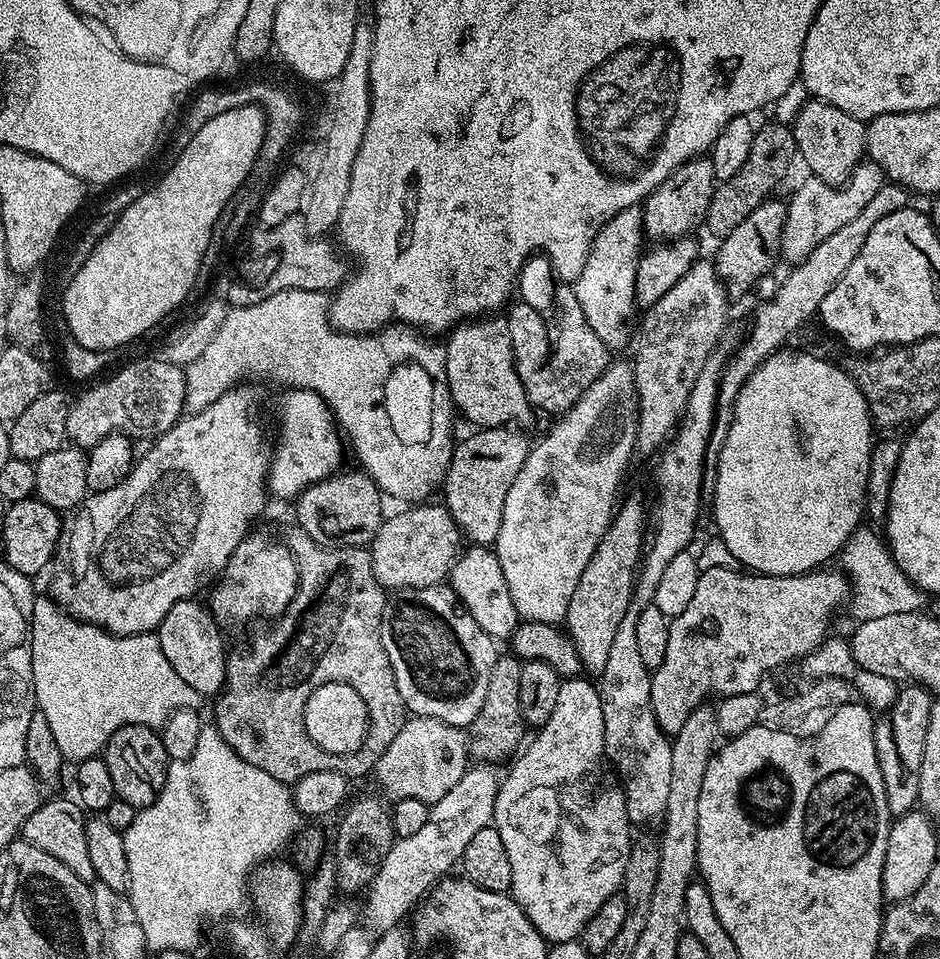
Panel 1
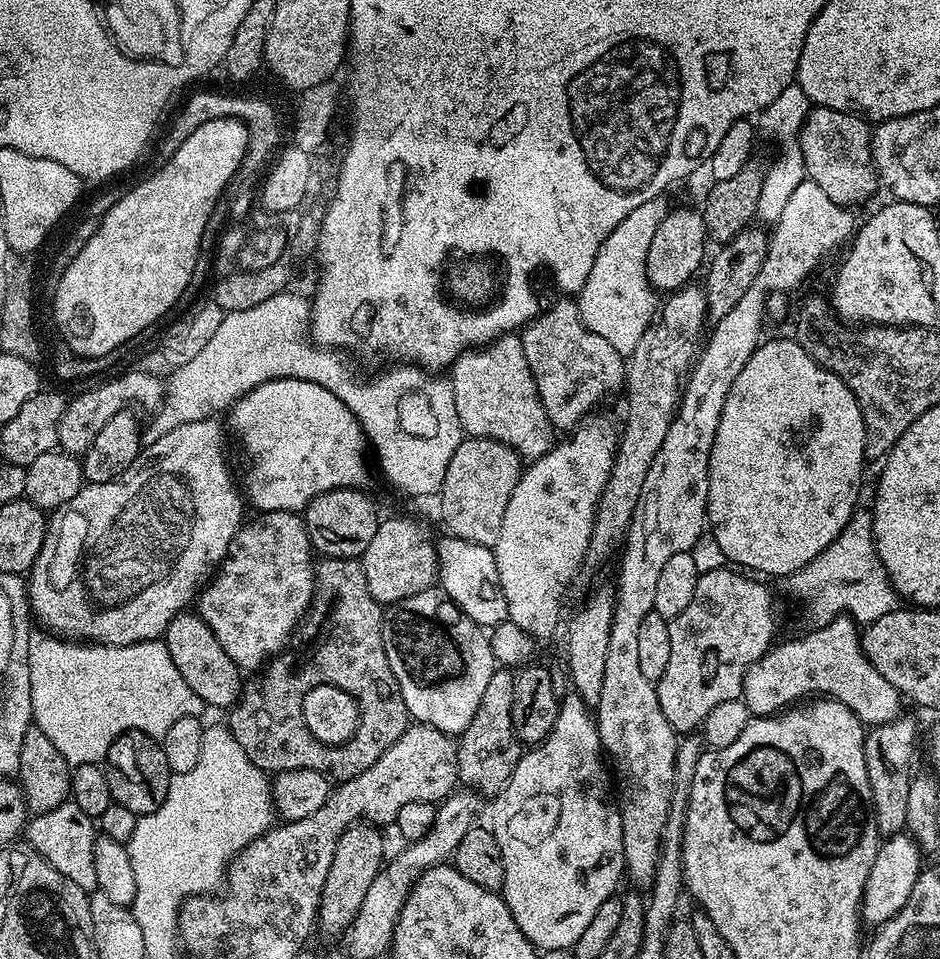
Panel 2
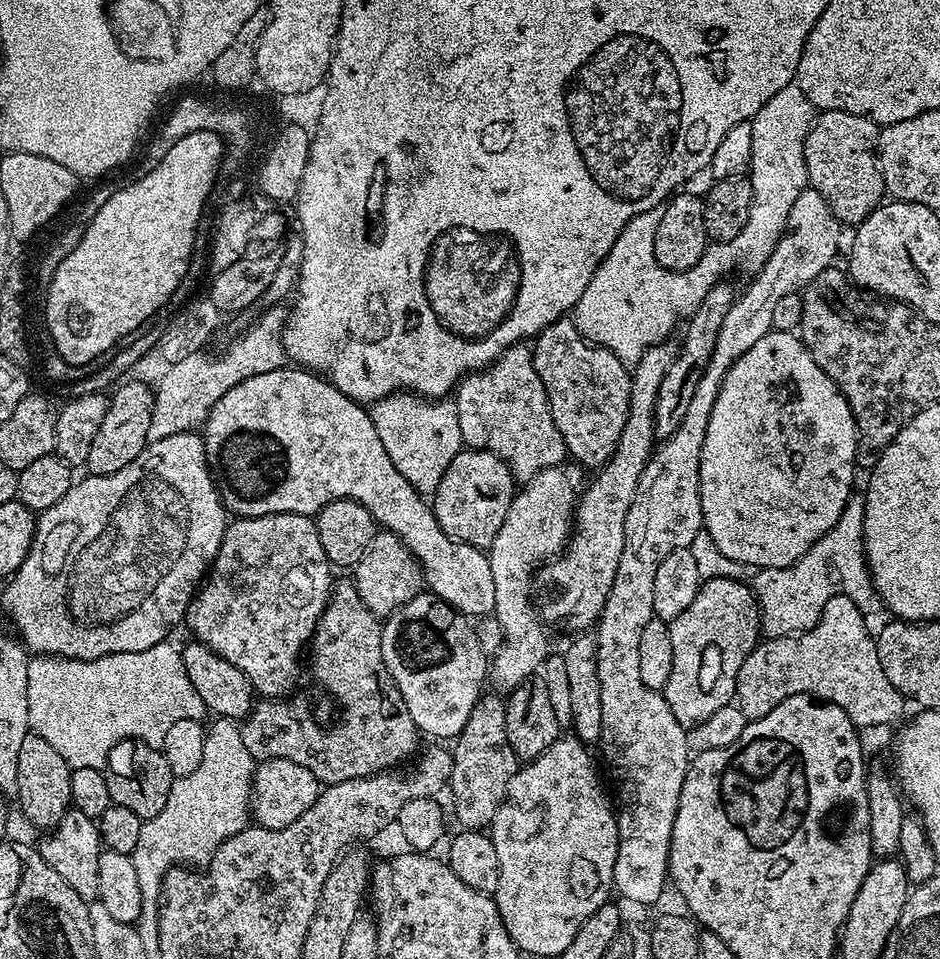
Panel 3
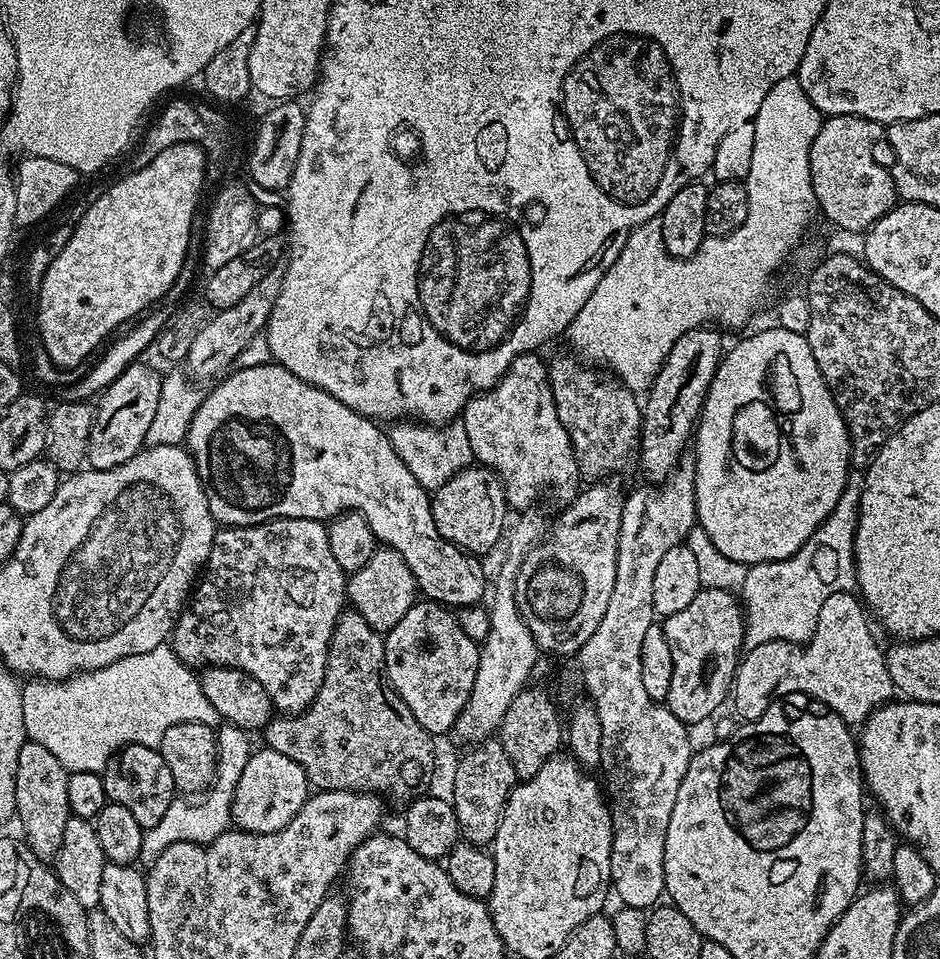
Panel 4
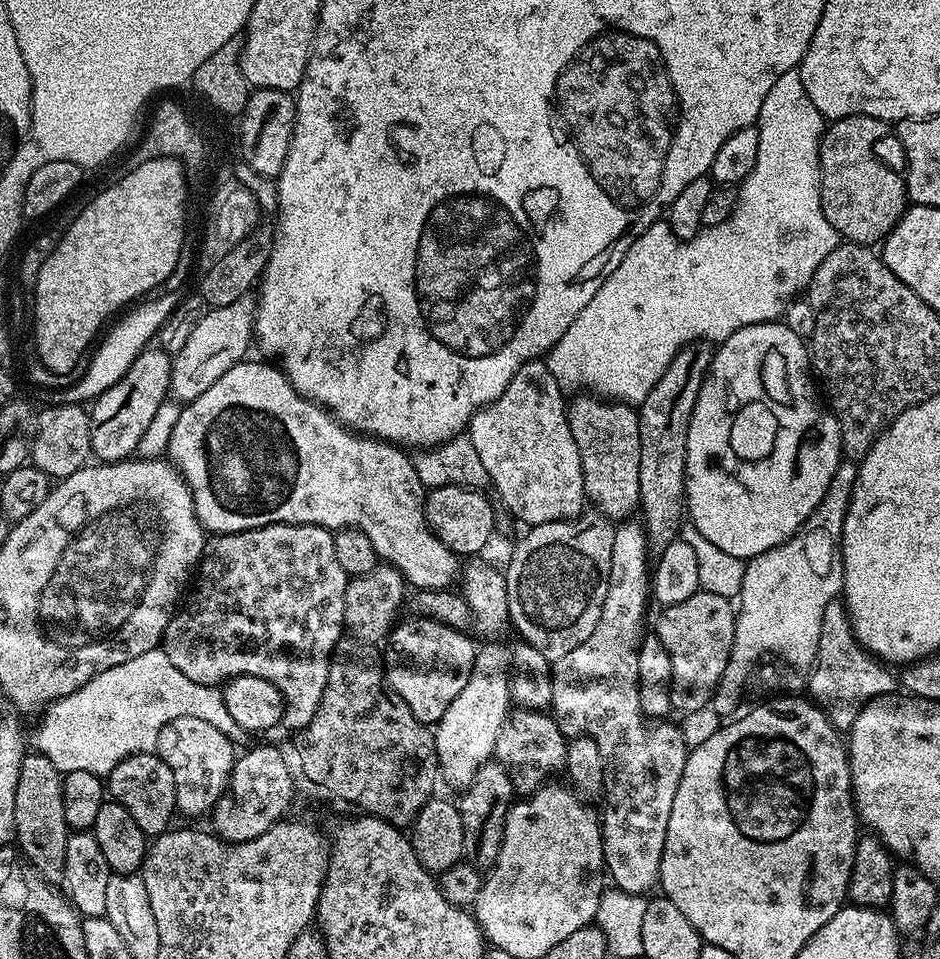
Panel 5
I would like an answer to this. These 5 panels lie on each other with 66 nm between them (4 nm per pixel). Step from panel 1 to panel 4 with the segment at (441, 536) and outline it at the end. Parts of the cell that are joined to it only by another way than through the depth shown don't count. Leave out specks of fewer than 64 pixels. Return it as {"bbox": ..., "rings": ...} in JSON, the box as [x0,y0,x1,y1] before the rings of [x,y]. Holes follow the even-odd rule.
{"bbox":[346,546,417,634],"rings":[[[377,546],[362,570],[347,577],[346,600],[375,632],[386,634],[402,618],[402,614],[406,614],[406,610],[410,610],[410,606],[417,603],[416,579],[414,574],[410,574],[410,566],[402,562],[400,554],[392,548]]]}

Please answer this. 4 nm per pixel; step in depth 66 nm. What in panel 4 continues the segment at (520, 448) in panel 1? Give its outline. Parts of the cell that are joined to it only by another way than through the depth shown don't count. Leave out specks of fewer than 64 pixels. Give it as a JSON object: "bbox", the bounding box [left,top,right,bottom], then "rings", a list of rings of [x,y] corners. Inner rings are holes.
{"bbox":[432,466,509,558],"rings":[[[483,466],[462,469],[451,476],[441,488],[435,489],[432,496],[434,526],[438,526],[438,534],[476,558],[480,558],[483,552],[490,551],[499,540],[501,543],[506,532],[504,515],[509,515],[509,512],[502,482],[491,468]]]}

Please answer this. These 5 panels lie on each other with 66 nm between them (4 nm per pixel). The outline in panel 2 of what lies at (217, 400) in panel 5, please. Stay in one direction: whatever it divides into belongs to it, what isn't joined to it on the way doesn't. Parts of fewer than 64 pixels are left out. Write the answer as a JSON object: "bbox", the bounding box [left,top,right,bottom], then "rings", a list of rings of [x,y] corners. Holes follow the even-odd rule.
{"bbox":[227,378,508,626],"rings":[[[278,378],[277,380],[271,380],[270,382],[262,382],[258,386],[254,386],[252,390],[250,390],[246,395],[240,397],[239,400],[236,401],[235,404],[232,405],[230,411],[227,413],[228,416],[228,424],[227,427],[230,429],[232,427],[232,432],[234,435],[237,436],[238,439],[240,439],[240,448],[242,451],[244,451],[244,460],[246,463],[248,463],[248,469],[244,472],[244,488],[242,484],[242,496],[245,501],[249,505],[252,504],[254,507],[256,507],[255,511],[257,513],[261,512],[295,512],[297,514],[303,513],[304,509],[308,507],[308,504],[311,500],[313,500],[314,497],[316,497],[318,494],[326,494],[330,490],[334,490],[335,488],[359,488],[363,489],[365,487],[364,483],[368,480],[368,460],[370,464],[370,456],[369,453],[366,451],[366,441],[364,438],[364,431],[362,430],[362,426],[358,422],[358,418],[354,418],[354,414],[344,402],[334,394],[330,394],[330,390],[326,390],[326,386],[322,386],[318,382],[306,382],[305,380],[299,380],[298,378]],[[445,535],[444,540],[437,539],[436,567],[438,569],[439,587],[448,595],[475,624],[481,626],[495,626],[508,619],[508,607],[506,598],[502,594],[502,586],[498,578],[498,566],[496,565],[495,551],[487,544],[471,544],[465,540],[459,540],[456,536]]]}

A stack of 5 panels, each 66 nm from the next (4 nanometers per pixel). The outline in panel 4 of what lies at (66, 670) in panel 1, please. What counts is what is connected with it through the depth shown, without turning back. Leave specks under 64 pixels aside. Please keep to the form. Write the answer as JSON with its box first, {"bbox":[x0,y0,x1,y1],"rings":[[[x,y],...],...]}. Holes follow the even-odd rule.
{"bbox":[20,643,221,774],"rings":[[[167,643],[68,680],[27,681],[20,705],[27,739],[46,746],[70,774],[101,773],[125,744],[159,749],[162,734],[175,724],[221,723],[218,710],[202,694],[197,673],[183,664]]]}

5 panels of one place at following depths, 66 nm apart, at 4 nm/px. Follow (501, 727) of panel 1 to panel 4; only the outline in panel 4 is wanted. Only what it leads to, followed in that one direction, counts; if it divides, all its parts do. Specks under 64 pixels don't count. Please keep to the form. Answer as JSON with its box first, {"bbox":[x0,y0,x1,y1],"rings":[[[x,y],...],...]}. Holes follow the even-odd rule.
{"bbox":[450,739,518,846],"rings":[[[499,739],[482,740],[473,743],[469,748],[472,749],[461,758],[460,765],[452,776],[450,803],[456,811],[463,843],[488,846],[496,839],[508,794],[517,783],[518,777]]]}

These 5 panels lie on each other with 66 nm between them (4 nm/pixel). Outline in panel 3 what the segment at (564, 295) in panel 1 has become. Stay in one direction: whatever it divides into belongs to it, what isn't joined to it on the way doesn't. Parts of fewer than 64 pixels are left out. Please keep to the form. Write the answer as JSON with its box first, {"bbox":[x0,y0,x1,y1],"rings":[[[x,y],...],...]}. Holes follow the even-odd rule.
{"bbox":[532,317,632,470],"rings":[[[564,317],[560,320],[555,320],[546,330],[539,333],[532,344],[533,356],[535,358],[535,370],[542,380],[543,389],[546,390],[547,404],[550,406],[551,418],[554,419],[554,426],[558,428],[558,432],[563,438],[564,448],[569,457],[574,456],[575,463],[578,463],[585,469],[598,470],[602,468],[606,461],[613,456],[614,450],[617,448],[618,439],[621,438],[622,430],[625,429],[626,418],[629,417],[629,402],[630,402],[630,386],[632,385],[631,371],[627,365],[624,365],[612,351],[606,350],[604,347],[597,344],[590,344],[581,333],[577,330],[576,324],[569,317]]]}

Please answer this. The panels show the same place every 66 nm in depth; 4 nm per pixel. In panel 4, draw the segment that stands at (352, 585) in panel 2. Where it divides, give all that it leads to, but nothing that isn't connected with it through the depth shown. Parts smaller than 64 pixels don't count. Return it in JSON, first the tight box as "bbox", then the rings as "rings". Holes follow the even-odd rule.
{"bbox":[262,610,436,802],"rings":[[[344,610],[337,618],[328,646],[328,665],[312,707],[299,715],[284,714],[269,720],[262,735],[267,747],[286,754],[286,758],[298,762],[298,766],[306,770],[308,783],[316,790],[371,792],[389,801],[411,802],[427,789],[424,787],[428,784],[428,775],[436,764],[432,733],[410,714],[410,706],[402,702],[388,683],[384,670],[384,636],[375,632],[354,610]]]}

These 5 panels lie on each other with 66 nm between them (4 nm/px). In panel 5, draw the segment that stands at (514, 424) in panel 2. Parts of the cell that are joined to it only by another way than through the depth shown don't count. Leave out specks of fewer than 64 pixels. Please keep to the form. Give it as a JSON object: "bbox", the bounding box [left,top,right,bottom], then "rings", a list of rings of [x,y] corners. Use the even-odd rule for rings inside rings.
{"bbox":[466,359,586,526],"rings":[[[543,359],[531,360],[520,367],[514,378],[510,378],[510,386],[502,390],[502,394],[493,404],[488,404],[474,413],[466,429],[466,434],[474,442],[474,450],[478,450],[482,466],[486,466],[491,487],[496,487],[496,492],[500,495],[501,502],[508,507],[509,514],[517,516],[524,526],[573,520],[586,508],[582,461],[577,443],[570,432],[564,396],[565,389],[560,387],[554,374],[550,374],[547,363]]]}

